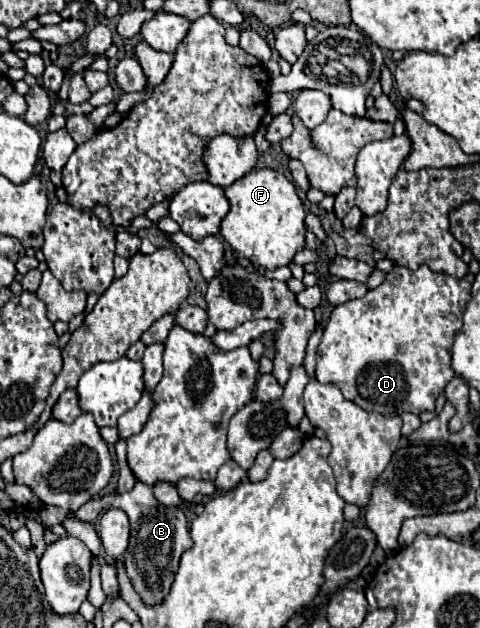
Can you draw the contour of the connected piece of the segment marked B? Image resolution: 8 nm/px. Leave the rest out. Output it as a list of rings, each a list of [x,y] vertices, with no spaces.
[[[136,479],[132,491],[128,493],[112,493],[100,499],[90,499],[86,505],[82,505],[76,515],[82,521],[93,523],[101,510],[118,508],[126,511],[130,519],[130,543],[122,557],[128,577],[132,579],[132,585],[140,593],[140,597],[148,603],[160,603],[162,597],[170,591],[172,579],[178,571],[178,561],[186,549],[192,547],[192,539],[188,533],[188,519],[180,507],[166,507],[162,505],[154,495],[152,489],[146,483],[140,483]]]

